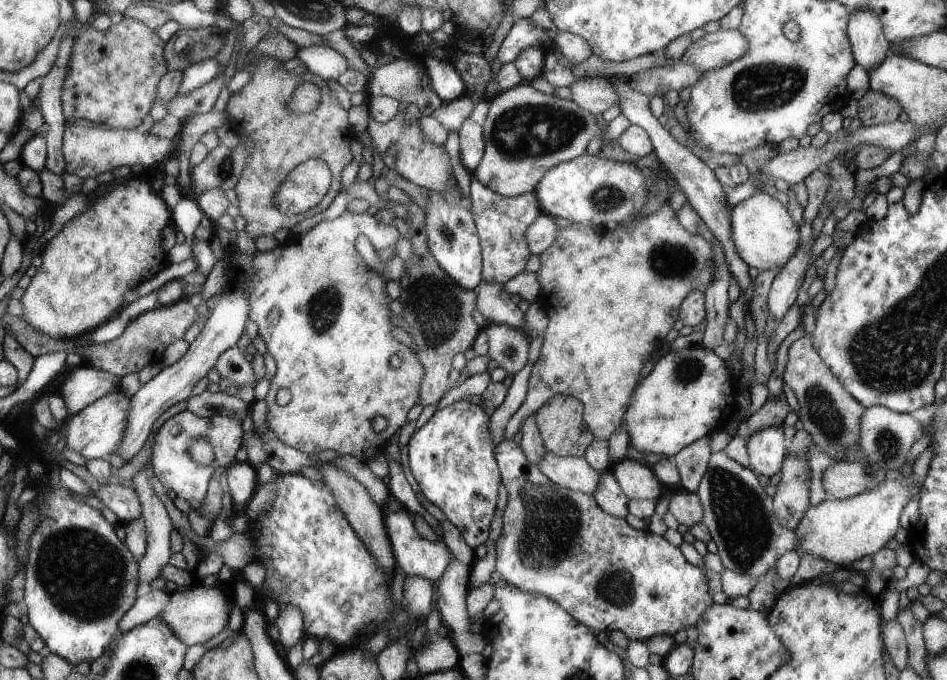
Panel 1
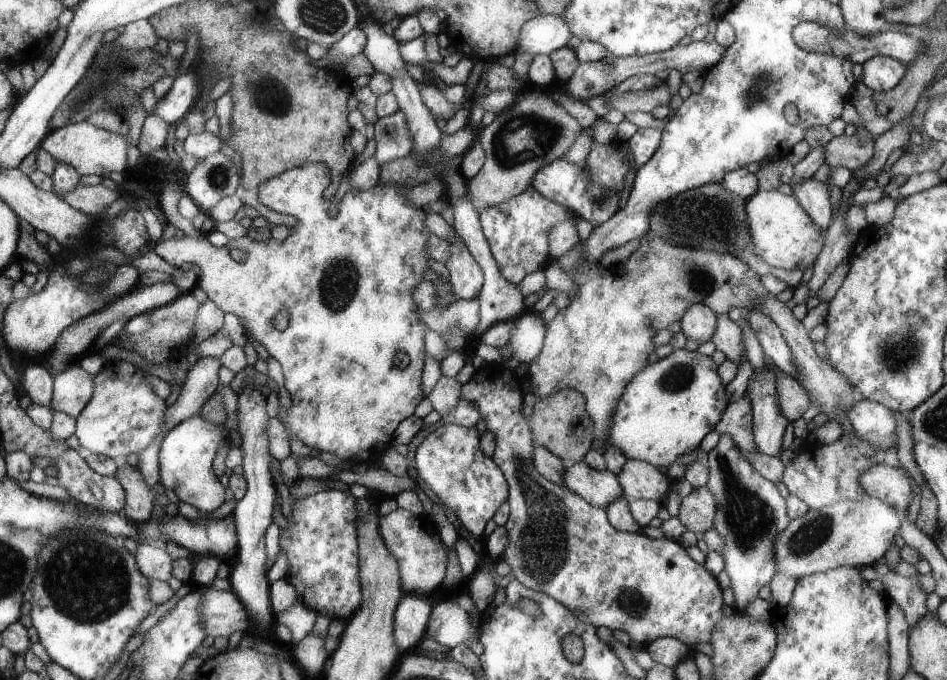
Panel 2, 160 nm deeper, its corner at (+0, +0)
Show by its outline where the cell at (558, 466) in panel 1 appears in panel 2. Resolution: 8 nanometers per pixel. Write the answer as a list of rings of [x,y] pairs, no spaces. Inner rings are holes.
[[[583,460],[565,464],[565,486],[580,495],[594,507],[606,509],[613,501],[624,496],[619,477],[607,468],[597,471]]]

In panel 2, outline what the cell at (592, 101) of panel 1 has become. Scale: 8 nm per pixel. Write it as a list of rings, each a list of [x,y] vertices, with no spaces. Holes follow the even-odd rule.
[[[664,80],[650,90],[640,92],[630,91],[619,95],[615,90],[612,90],[612,92],[604,94],[604,96],[612,108],[617,108],[623,114],[630,111],[640,111],[648,114],[648,112],[652,112],[659,106],[669,106],[673,95],[668,89],[667,81]]]

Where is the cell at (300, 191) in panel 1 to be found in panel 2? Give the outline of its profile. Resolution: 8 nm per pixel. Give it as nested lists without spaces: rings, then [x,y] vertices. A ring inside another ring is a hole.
[[[306,162],[302,167],[287,170],[281,175],[275,176],[270,180],[264,181],[259,186],[259,201],[268,208],[277,213],[296,217],[297,223],[291,228],[290,235],[282,241],[271,238],[268,241],[255,241],[250,237],[240,237],[236,240],[229,239],[228,244],[221,247],[215,247],[208,241],[207,236],[191,237],[171,237],[169,240],[160,242],[155,252],[171,264],[180,268],[184,263],[191,265],[198,264],[200,273],[198,274],[196,284],[206,291],[207,297],[226,314],[231,312],[239,318],[241,326],[247,331],[247,334],[258,344],[265,346],[272,358],[280,362],[285,378],[284,388],[288,390],[292,399],[292,406],[288,412],[280,410],[278,417],[287,428],[289,438],[294,435],[302,444],[316,448],[316,450],[335,454],[342,461],[350,461],[352,464],[366,463],[369,466],[378,463],[382,459],[384,452],[390,450],[390,442],[394,440],[394,431],[403,420],[406,420],[412,414],[415,414],[415,408],[422,402],[424,394],[422,393],[422,368],[424,366],[425,352],[425,334],[428,328],[422,323],[422,316],[418,312],[418,304],[414,300],[414,288],[422,282],[424,272],[430,269],[428,266],[428,236],[430,231],[426,228],[426,216],[422,208],[414,208],[407,199],[406,185],[393,185],[390,183],[378,183],[368,190],[359,191],[352,189],[336,204],[336,214],[330,214],[330,204],[334,198],[326,198],[324,192],[330,184],[331,174],[329,168],[322,163]],[[230,248],[239,248],[243,250],[248,257],[245,262],[236,262],[230,257]],[[287,310],[289,314],[288,326],[285,330],[277,330],[272,325],[272,318],[280,312]],[[396,352],[404,352],[410,358],[410,363],[402,369],[396,366]]]

